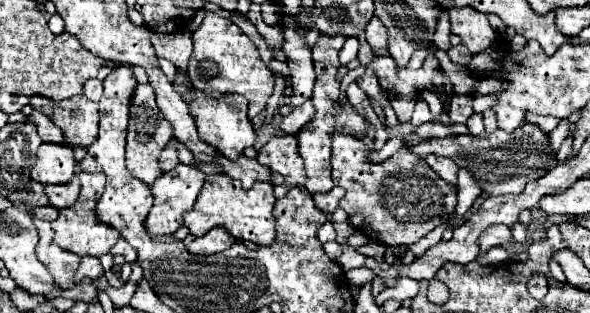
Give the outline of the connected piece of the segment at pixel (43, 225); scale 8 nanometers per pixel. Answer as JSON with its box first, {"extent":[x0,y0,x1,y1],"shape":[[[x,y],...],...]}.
{"extent":[34,216,80,288],"shape":[[[36,216],[34,226],[38,228],[40,234],[40,244],[38,244],[38,258],[50,268],[52,276],[62,284],[62,288],[74,288],[74,274],[78,270],[80,258],[76,260],[74,254],[64,252],[60,246],[54,246],[54,230],[50,228],[50,222],[40,220]]]}

